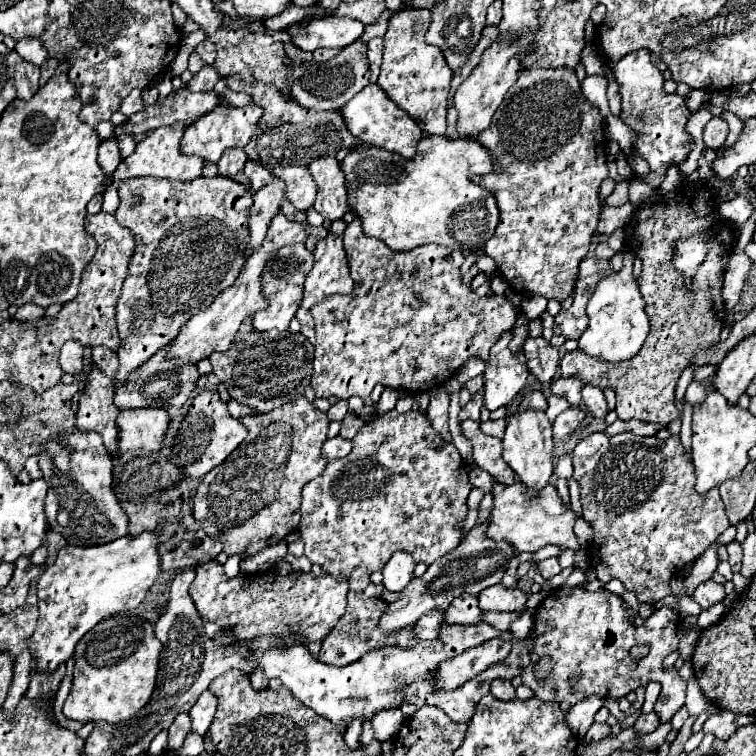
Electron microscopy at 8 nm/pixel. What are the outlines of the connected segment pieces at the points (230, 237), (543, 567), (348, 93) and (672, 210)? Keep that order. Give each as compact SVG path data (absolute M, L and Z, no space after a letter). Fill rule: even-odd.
M132 177L118 187L120 205L114 219L130 229L134 237L134 255L128 265L128 275L124 279L118 303L116 303L116 323L122 345L118 349L120 369L116 381L126 381L126 377L146 363L154 353L158 353L166 341L178 335L178 329L198 311L202 311L222 289L230 287L238 277L238 269L244 265L244 251L250 241L248 217L252 205L252 189L228 177L198 177L194 181L162 181L156 177ZM132 195L140 195L142 201L130 207Z
M558 557L544 559L544 561L540 561L536 567L538 567L538 571L542 573L544 579L550 579L550 577L554 577L554 575L558 575L558 573L562 571L562 567L560 567L560 563L558 563Z
M354 41L352 45L344 47L334 59L326 63L302 63L290 75L290 91L294 101L298 101L306 109L314 111L340 111L362 87L368 85L368 61L366 61L366 45Z
M704 181L682 183L676 191L662 195L654 203L642 203L624 227L624 245L644 263L638 285L646 301L646 315L650 317L650 333L646 343L634 357L618 363L586 355L582 349L570 351L560 359L560 371L564 377L576 375L582 377L584 383L614 389L618 419L638 419L646 423L658 423L662 427L670 425L680 413L674 401L674 387L682 369L690 365L690 359L700 349L710 349L720 341L726 315L726 305L722 299L724 265L730 259L730 251L738 239L738 233L732 223L720 217L716 207L718 201L714 197L712 185L706 185ZM700 233L708 235L708 255L694 273L696 293L686 295L684 277L672 261L674 241L690 239Z

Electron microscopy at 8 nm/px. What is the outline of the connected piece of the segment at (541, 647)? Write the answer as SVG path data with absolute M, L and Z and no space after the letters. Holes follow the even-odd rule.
M584 585L554 589L534 611L534 627L530 629L534 641L530 651L532 663L522 671L522 681L538 699L560 703L578 703L588 695L620 699L650 681L658 681L661 691L654 711L660 715L660 721L666 723L684 705L686 691L686 681L680 679L676 669L668 673L662 669L662 661L678 647L676 627L678 615L668 607L656 609L644 625L634 627L628 621L628 609L622 597L616 593L606 589L592 593ZM634 645L650 645L650 653L642 659L634 659L630 655L630 647ZM544 657L552 659L552 671L546 679L536 679L534 667Z

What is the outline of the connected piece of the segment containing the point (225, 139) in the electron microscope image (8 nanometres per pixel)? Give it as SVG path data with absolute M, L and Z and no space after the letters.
M218 95L218 105L212 111L200 115L194 123L190 123L184 129L182 153L198 155L198 157L202 157L206 161L218 163L224 149L228 149L228 147L244 147L250 141L250 137L256 131L256 123L260 121L260 115L262 115L262 107L258 103L254 103L254 101L246 103L244 107L234 107L222 95Z

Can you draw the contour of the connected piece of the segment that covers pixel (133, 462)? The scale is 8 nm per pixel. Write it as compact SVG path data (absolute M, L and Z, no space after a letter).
M134 451L130 455L122 455L116 459L112 475L112 489L116 499L120 501L124 513L128 515L128 531L130 535L138 535L146 529L154 529L158 519L170 517L170 525L166 527L166 533L162 533L162 545L160 545L160 557L162 557L162 569L164 571L182 571L182 569L194 569L202 563L208 563L214 559L222 545L208 537L198 521L192 517L192 495L186 483L186 477L174 463L168 461L170 451L152 451L142 453Z

